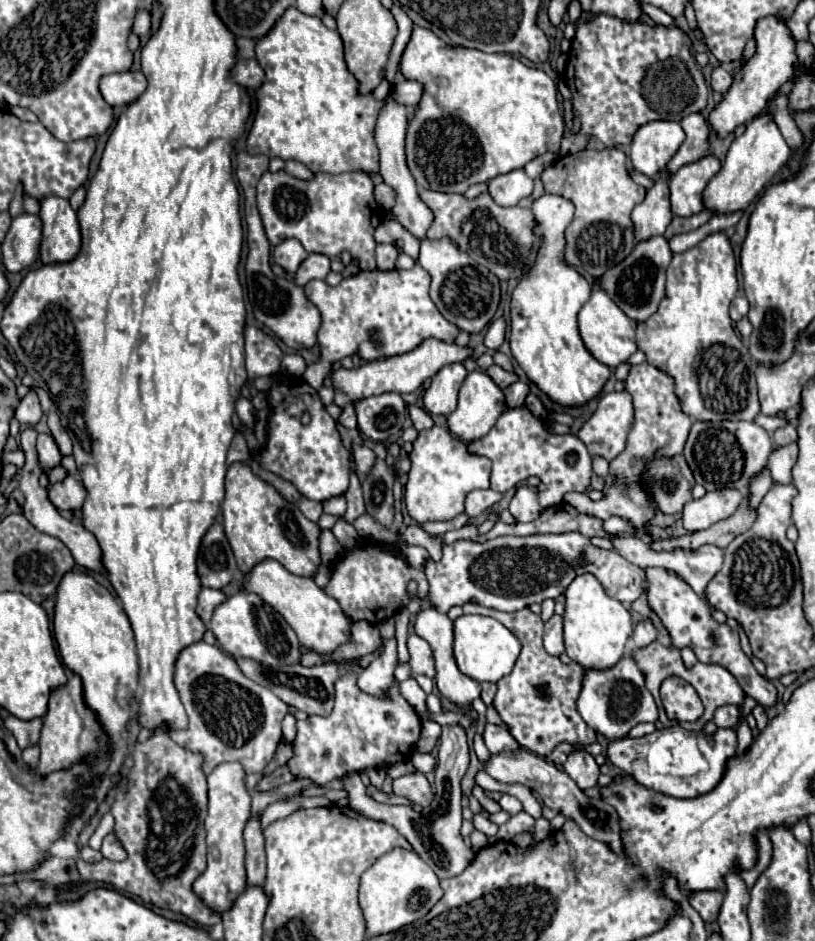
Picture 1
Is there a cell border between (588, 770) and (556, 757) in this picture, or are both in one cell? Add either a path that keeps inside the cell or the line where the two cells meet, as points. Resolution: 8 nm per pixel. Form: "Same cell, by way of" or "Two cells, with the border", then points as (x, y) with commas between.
Two cells, with the border (561, 768), (562, 765), (567, 761), (569, 754), (571, 754), (571, 752), (577, 746)

